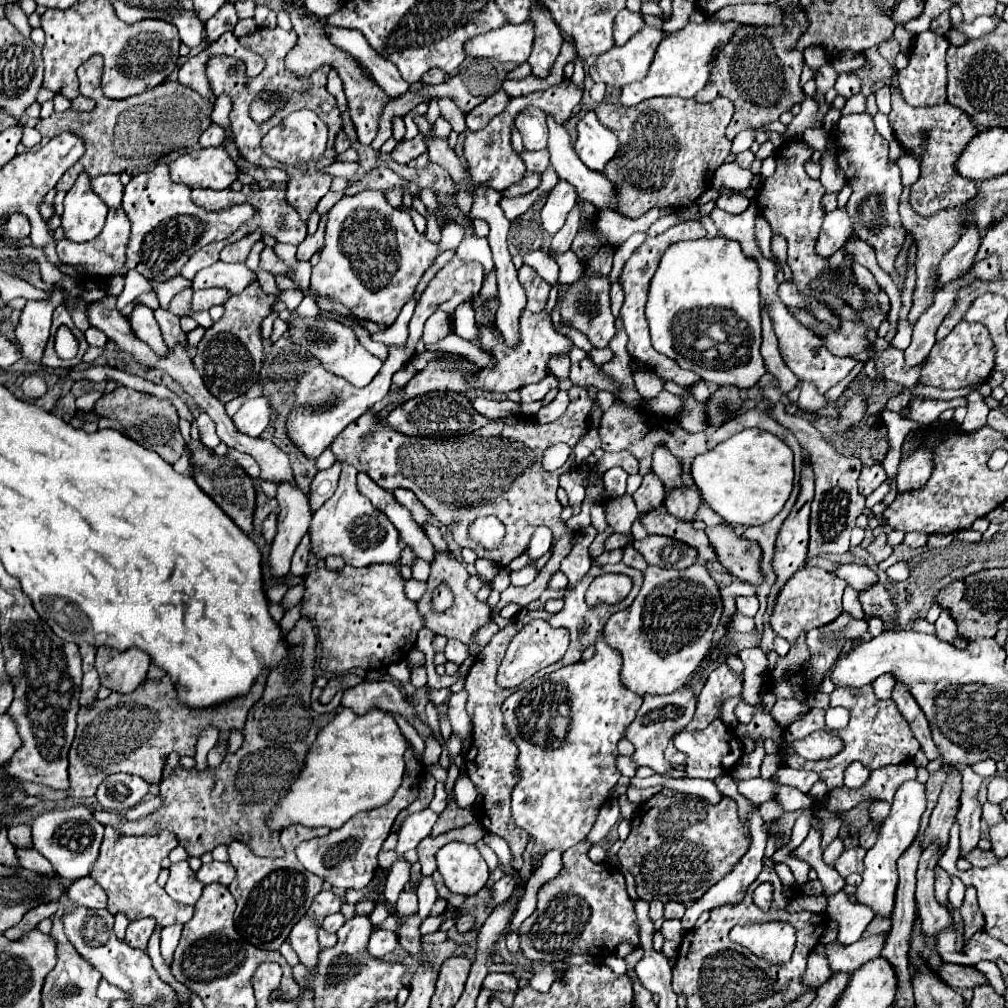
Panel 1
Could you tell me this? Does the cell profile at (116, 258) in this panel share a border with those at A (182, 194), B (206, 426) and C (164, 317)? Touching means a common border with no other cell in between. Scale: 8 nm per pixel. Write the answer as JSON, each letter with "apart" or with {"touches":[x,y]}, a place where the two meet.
{"A":{"touches":[129,233]},"B":"apart","C":"apart"}

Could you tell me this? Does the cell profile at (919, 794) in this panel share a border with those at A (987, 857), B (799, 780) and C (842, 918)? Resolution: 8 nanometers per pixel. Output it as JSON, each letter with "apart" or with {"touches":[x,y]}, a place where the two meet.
{"A":"apart","B":"apart","C":{"touches":[867,905]}}

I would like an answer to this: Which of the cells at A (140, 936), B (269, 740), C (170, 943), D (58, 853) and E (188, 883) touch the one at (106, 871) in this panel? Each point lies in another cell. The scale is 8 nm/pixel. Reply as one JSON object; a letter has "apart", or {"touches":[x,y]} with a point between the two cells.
{"A":{"touches":[146,916]},"B":{"touches":[144,833]},"C":{"touches":[173,923]},"D":{"touches":[98,851]},"E":{"touches":[176,899]}}

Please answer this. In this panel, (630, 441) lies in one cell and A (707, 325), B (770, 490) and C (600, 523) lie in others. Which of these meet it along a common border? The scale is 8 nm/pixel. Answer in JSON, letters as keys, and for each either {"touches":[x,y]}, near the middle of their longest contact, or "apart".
{"A":"apart","B":{"touches":[691,465]},"C":"apart"}

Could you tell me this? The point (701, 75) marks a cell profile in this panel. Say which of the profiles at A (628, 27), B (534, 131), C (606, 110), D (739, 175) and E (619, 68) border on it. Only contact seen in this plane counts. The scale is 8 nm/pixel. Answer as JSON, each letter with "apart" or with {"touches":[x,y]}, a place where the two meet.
{"A":"apart","B":"apart","C":{"touches":[656,97]},"D":"apart","E":{"touches":[649,66]}}

